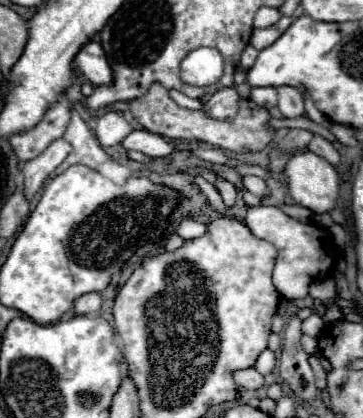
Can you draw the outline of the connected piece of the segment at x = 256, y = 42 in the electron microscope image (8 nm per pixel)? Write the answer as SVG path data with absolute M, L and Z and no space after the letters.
M281 16L281 20L269 28L263 28L263 30L253 30L253 36L251 36L251 44L257 48L257 50L263 50L267 46L271 46L287 28L289 24L293 22L293 18L289 16Z

